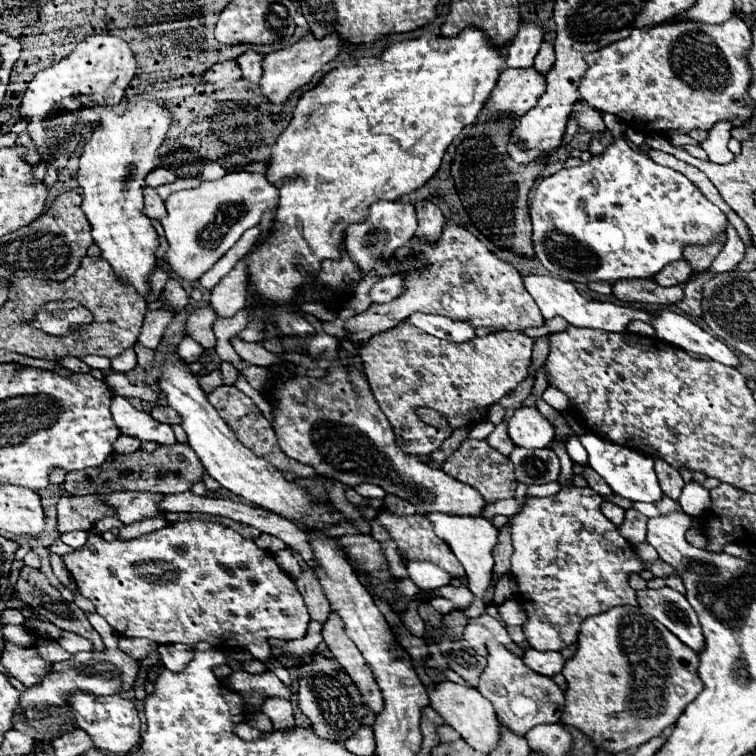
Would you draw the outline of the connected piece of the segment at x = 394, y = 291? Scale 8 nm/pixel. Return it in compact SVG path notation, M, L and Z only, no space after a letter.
M389 276L379 280L373 288L371 288L371 300L375 304L383 304L383 302L391 302L397 296L401 296L401 292L405 290L405 278L403 276Z

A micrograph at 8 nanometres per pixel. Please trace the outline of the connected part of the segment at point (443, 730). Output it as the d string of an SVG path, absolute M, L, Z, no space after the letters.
M444 724L439 726L438 735L440 738L440 744L451 743L460 738L460 735L451 726Z

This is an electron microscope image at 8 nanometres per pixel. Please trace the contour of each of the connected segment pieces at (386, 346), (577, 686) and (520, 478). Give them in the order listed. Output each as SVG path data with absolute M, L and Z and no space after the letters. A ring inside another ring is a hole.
M401 322L393 330L373 336L361 348L361 362L363 362L363 374L371 386L371 392L375 400L379 402L383 414L389 418L399 446L407 454L419 456L419 454L435 452L443 444L443 440L451 436L455 428L465 426L469 422L483 420L483 414L487 412L491 404L499 402L505 394L515 390L517 384L523 382L527 376L527 368L531 362L531 350L533 350L533 340L525 336L523 332L501 330L495 334L487 334L483 338L475 338L465 344L453 344L453 342L429 336L421 332L419 328L413 328L413 324L409 322ZM421 406L441 412L449 424L445 428L427 426L415 412Z
M619 606L599 616L591 616L581 624L577 644L577 654L567 660L563 668L567 690L561 720L563 724L573 724L585 732L599 750L623 752L629 748L639 748L659 736L665 728L673 726L677 716L681 716L687 704L697 698L703 688L701 678L697 676L697 652L685 646L675 634L671 634L639 606Z
M515 448L509 456L515 466L515 478L521 484L547 484L559 478L559 458L551 448L527 450Z

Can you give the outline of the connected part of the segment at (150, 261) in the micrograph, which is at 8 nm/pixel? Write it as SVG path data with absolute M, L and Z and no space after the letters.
M141 94L129 102L123 114L117 114L117 108L105 108L101 114L101 124L93 130L91 140L83 144L83 154L79 158L79 186L83 188L83 212L93 226L93 240L101 248L101 256L109 260L117 276L137 288L141 296L149 294L149 276L155 270L155 250L159 248L157 232L151 226L151 220L141 212L143 210L143 188L145 176L155 168L159 146L165 140L167 128L171 124L171 112L155 100L151 94Z

